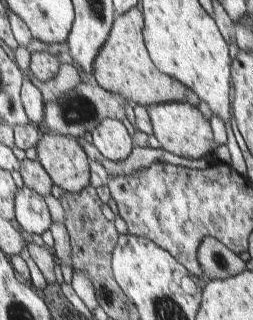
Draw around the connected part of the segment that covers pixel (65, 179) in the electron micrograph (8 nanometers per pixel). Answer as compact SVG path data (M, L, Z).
M43 130L36 146L39 162L54 184L79 194L90 184L90 158L76 137Z

